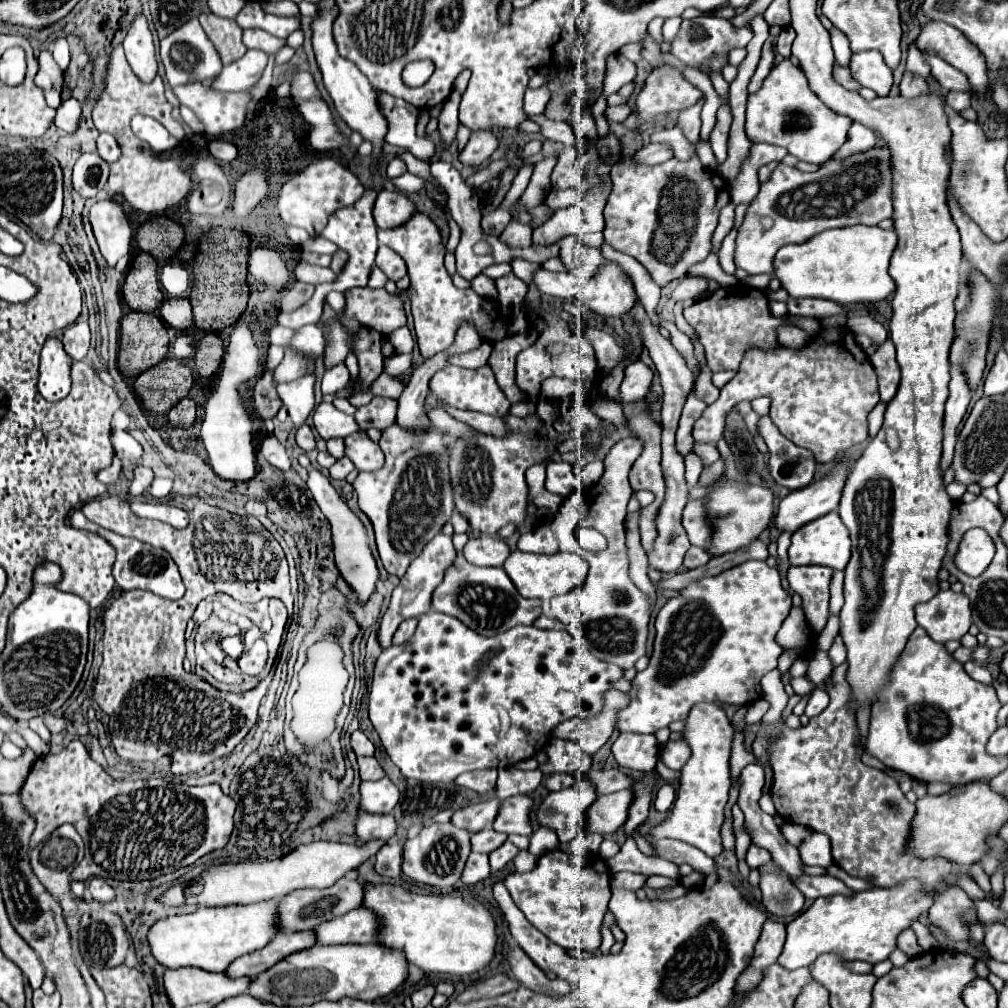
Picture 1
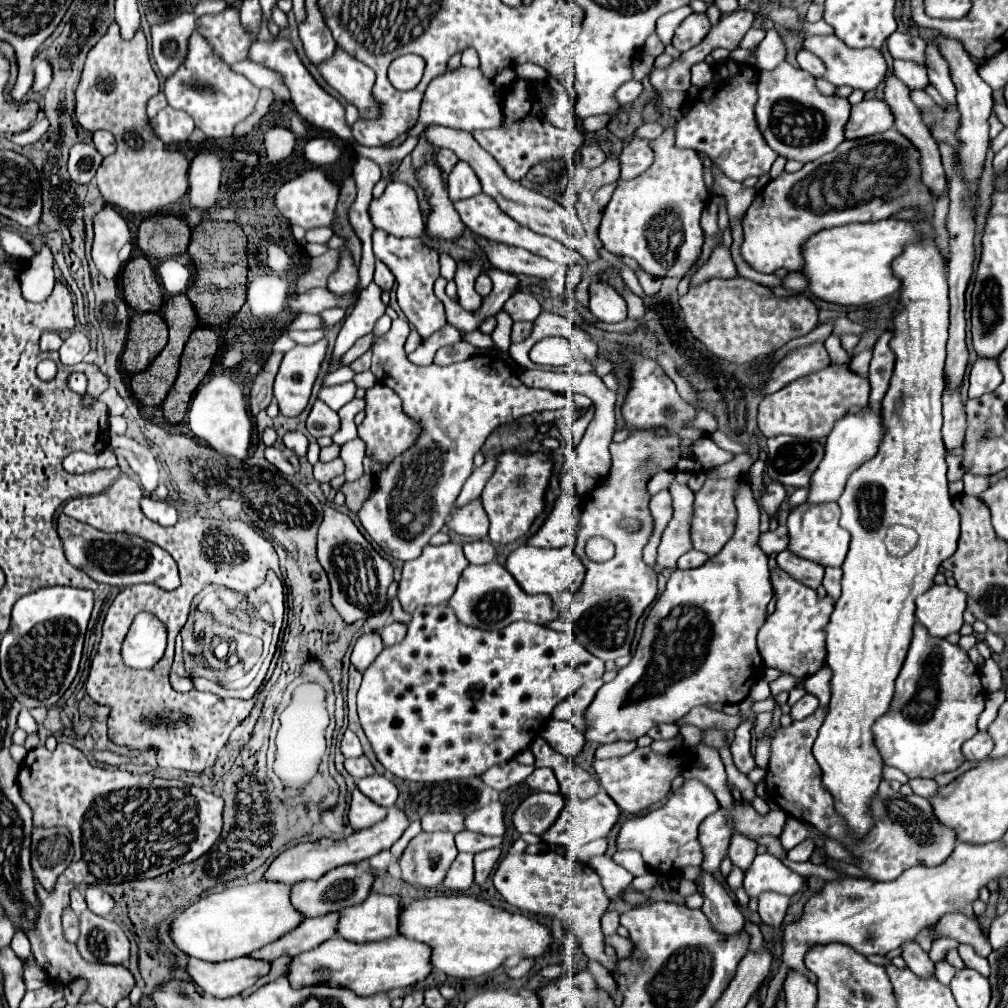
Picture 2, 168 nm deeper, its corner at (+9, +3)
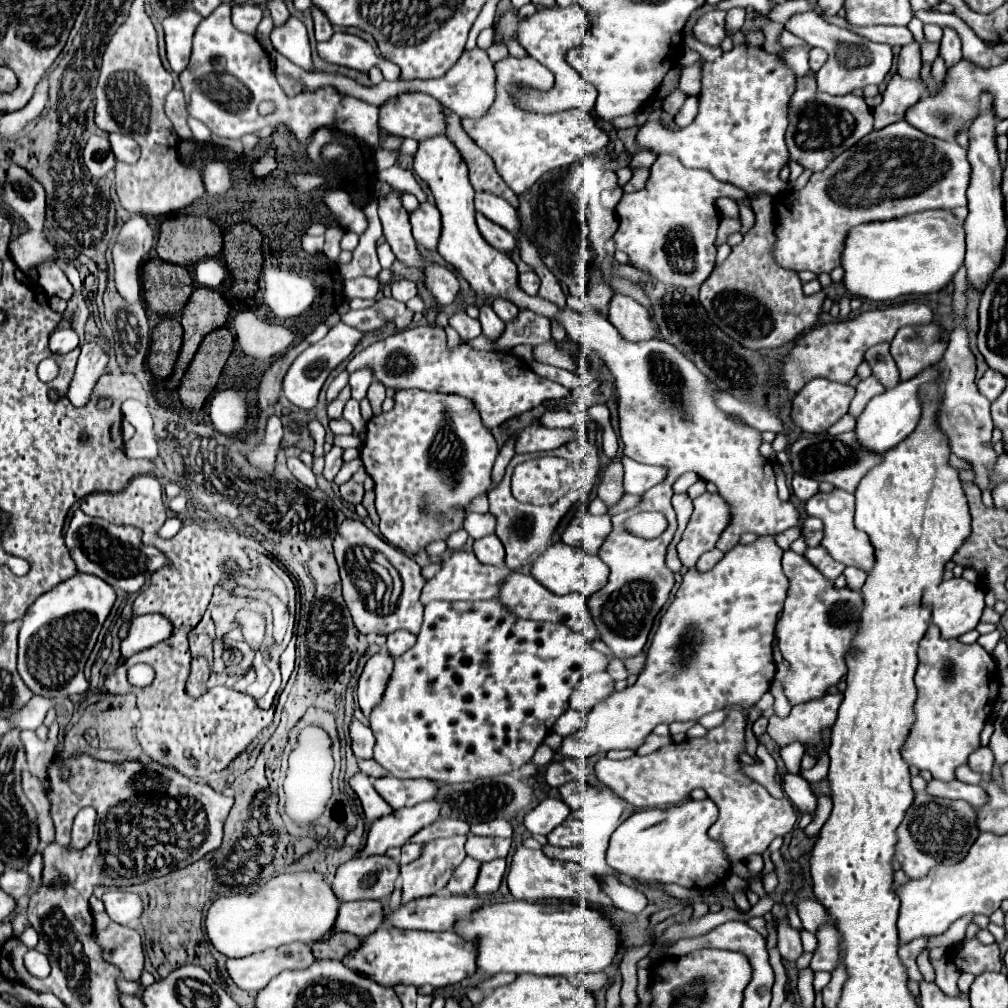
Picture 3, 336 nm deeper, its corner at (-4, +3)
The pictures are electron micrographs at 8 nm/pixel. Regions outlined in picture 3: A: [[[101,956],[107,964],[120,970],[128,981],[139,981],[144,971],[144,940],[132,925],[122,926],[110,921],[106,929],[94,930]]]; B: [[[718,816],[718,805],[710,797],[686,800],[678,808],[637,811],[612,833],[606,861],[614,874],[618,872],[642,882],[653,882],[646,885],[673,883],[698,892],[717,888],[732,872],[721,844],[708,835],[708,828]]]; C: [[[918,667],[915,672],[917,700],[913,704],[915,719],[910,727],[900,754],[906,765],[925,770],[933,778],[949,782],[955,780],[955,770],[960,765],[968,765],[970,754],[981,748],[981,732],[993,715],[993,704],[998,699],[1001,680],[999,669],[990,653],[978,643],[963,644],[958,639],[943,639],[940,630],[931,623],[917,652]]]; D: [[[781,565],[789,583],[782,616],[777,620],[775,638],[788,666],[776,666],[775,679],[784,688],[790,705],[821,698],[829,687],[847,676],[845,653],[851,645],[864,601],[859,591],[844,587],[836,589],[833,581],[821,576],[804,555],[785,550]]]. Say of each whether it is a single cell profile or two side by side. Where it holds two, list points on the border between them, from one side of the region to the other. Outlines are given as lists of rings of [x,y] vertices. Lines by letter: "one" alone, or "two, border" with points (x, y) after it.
A: one
B: one
C: one
D: one

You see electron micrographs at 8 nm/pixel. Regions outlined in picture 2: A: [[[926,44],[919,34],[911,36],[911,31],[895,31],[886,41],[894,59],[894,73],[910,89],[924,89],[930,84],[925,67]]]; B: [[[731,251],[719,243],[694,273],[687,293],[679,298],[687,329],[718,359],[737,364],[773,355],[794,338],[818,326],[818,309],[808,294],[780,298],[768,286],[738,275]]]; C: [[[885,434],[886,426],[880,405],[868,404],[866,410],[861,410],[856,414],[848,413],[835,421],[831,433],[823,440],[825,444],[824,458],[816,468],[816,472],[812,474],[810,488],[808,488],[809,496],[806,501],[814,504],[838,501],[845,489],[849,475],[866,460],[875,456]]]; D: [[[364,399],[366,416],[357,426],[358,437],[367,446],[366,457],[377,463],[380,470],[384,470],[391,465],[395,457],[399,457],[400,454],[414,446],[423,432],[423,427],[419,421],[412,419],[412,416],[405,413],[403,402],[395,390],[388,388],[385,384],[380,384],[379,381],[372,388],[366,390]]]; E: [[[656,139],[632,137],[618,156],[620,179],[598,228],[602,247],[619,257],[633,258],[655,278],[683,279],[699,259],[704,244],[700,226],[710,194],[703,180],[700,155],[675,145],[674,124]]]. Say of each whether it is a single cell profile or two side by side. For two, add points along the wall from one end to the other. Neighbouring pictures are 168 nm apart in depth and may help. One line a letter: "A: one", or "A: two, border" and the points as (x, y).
A: two, border (894, 59), (911, 59), (915, 62), (924, 63)
B: two, border (737, 275), (731, 277), (712, 276), (700, 282), (690, 283)
C: one
D: one
E: two, border (650, 140), (649, 147), (654, 152), (652, 162), (638, 175), (630, 179), (620, 179)

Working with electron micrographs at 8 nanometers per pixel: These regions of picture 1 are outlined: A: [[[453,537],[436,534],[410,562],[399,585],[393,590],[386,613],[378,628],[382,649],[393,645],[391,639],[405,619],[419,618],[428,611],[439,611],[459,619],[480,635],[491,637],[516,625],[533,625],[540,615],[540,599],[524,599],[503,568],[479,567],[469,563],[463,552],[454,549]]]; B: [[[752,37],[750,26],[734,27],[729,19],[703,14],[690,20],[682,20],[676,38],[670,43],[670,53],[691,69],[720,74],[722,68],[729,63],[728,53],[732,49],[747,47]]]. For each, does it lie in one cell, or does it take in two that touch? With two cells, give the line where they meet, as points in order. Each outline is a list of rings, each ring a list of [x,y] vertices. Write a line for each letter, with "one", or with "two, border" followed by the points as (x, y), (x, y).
A: two, border (457, 551), (454, 560), (443, 572), (442, 579), (432, 592), (430, 597), (432, 609)
B: one

